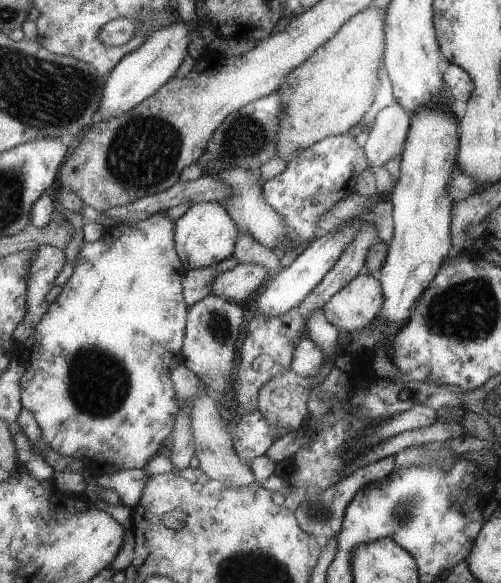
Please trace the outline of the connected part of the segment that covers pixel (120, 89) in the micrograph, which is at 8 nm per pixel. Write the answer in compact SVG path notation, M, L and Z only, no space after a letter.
M183 21L173 23L167 29L163 27L161 31L155 31L142 47L127 55L111 71L111 75L105 79L103 97L101 97L101 105L99 105L96 120L103 123L103 121L115 119L119 115L132 111L135 107L143 104L143 101L158 93L163 85L176 78L179 67L189 55L191 39L193 39L191 27L187 27L187 23L183 23Z

